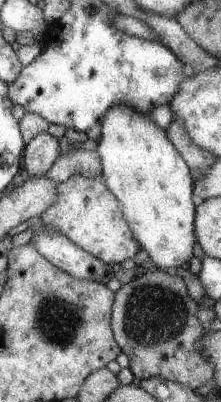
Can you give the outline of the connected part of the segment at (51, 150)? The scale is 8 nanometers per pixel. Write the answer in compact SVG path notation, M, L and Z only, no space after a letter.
M48 132L38 134L30 143L25 144L22 154L22 167L30 178L46 175L60 155L60 142Z

